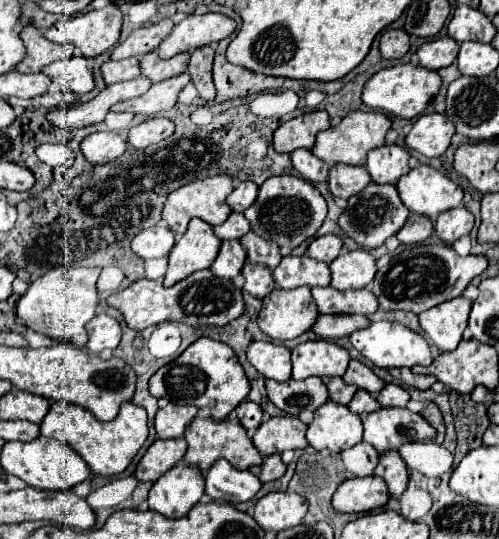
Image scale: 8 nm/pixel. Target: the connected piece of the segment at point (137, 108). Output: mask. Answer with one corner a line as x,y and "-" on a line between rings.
189,73
177,75
175,79
165,79
163,83
151,85
151,89
147,93
143,93
141,97
137,97
137,99
117,103
115,107
111,107
111,111
127,111
127,113
145,115
145,117
151,117
151,115
155,115
159,111
167,111
177,103
179,91
189,81
191,81

